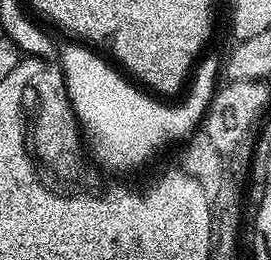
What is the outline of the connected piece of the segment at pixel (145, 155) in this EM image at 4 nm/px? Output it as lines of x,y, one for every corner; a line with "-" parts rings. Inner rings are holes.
81,43
73,44
77,45
60,46
59,64
65,76
65,90
69,96
69,101
73,105
77,122
87,138
88,152
91,154
92,160
102,170
110,171
109,169
114,169
117,173
129,173
132,169
141,169
156,153
163,152
168,145
173,145
176,141
182,140
181,142
184,142
196,132
213,98
215,86
218,84
217,61
215,58
208,57
208,55
202,56
191,80
188,82
187,90
189,89
189,94
178,105
164,105
161,102
164,100
142,91
128,76
118,72
100,52
94,51

